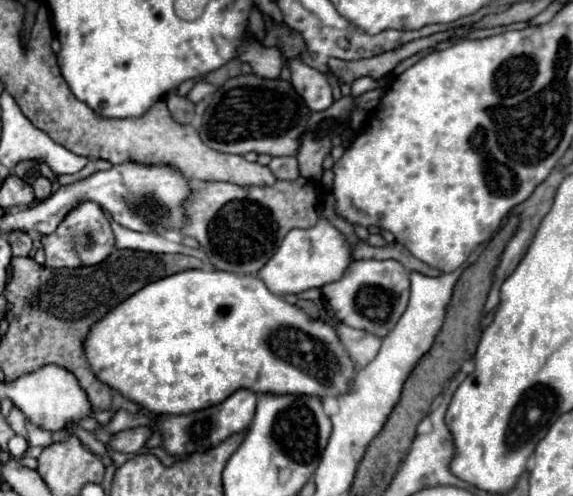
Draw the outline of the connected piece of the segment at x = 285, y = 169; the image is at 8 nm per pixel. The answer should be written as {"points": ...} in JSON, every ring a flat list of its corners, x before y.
{"points":[[274,157,268,167,276,179,296,179,300,175,296,157]]}

